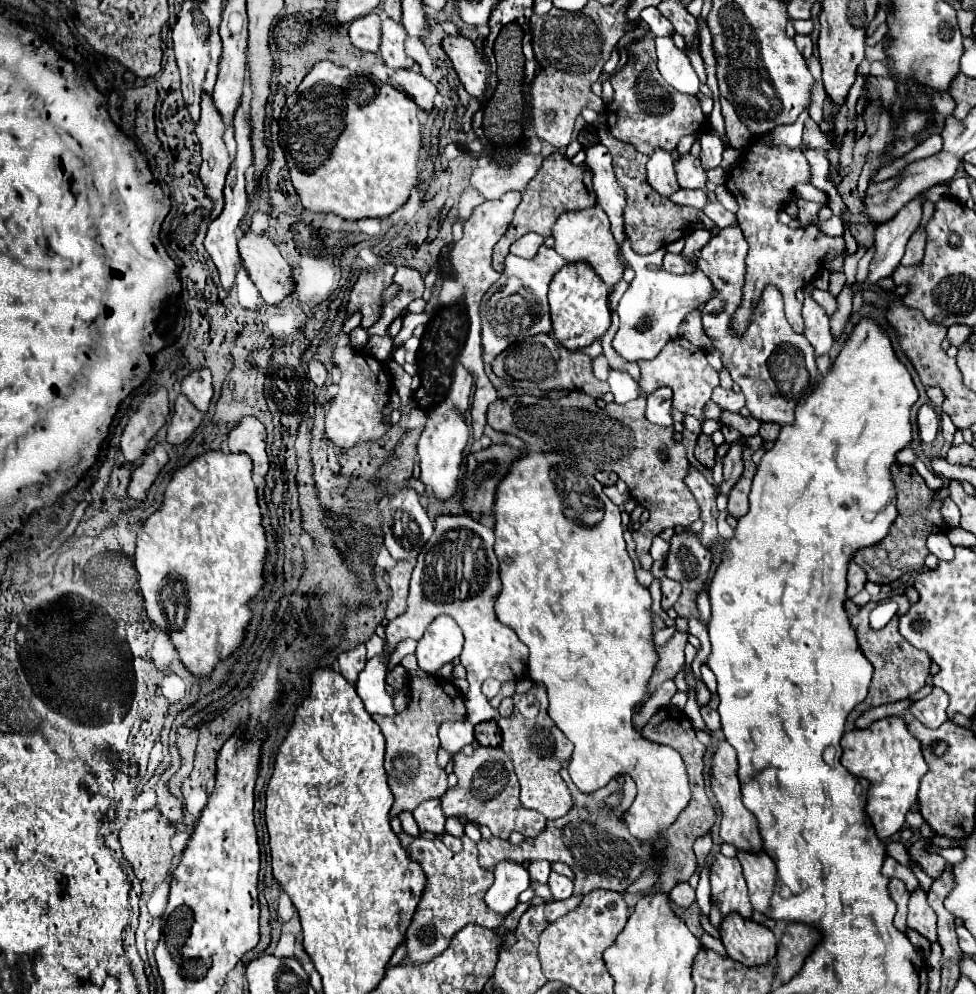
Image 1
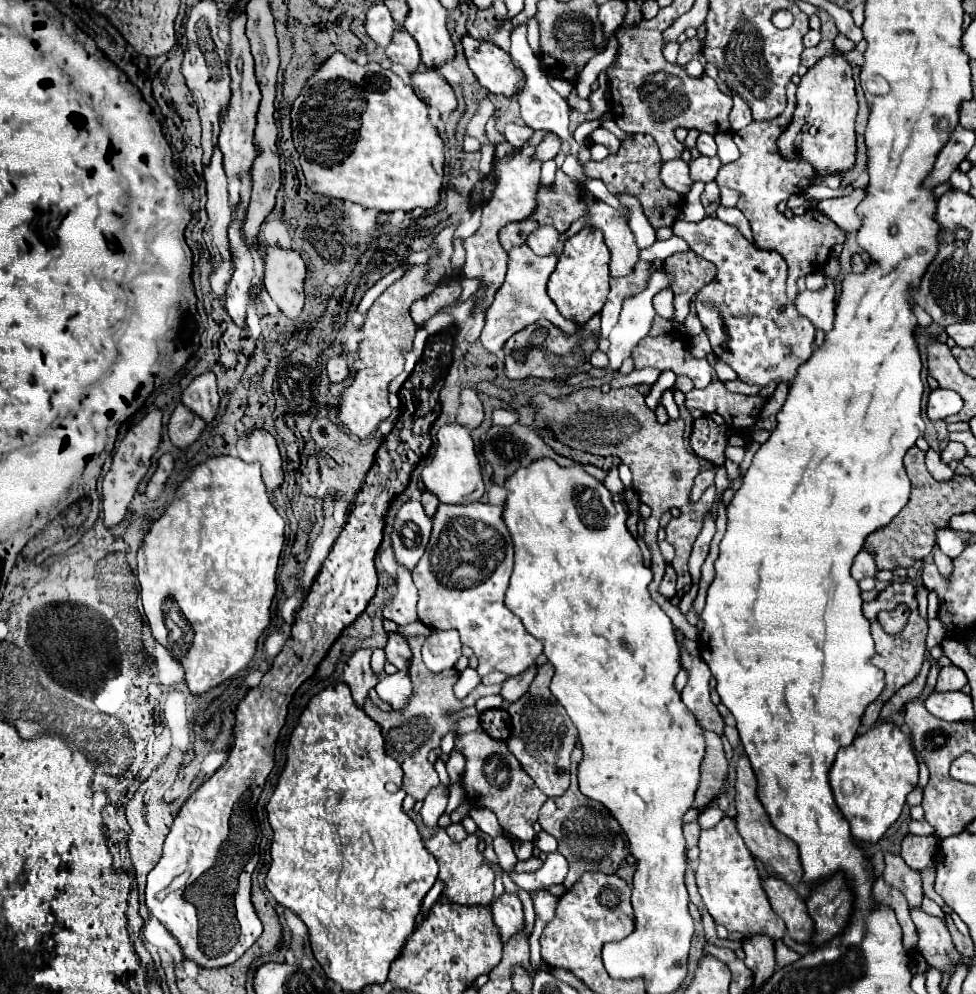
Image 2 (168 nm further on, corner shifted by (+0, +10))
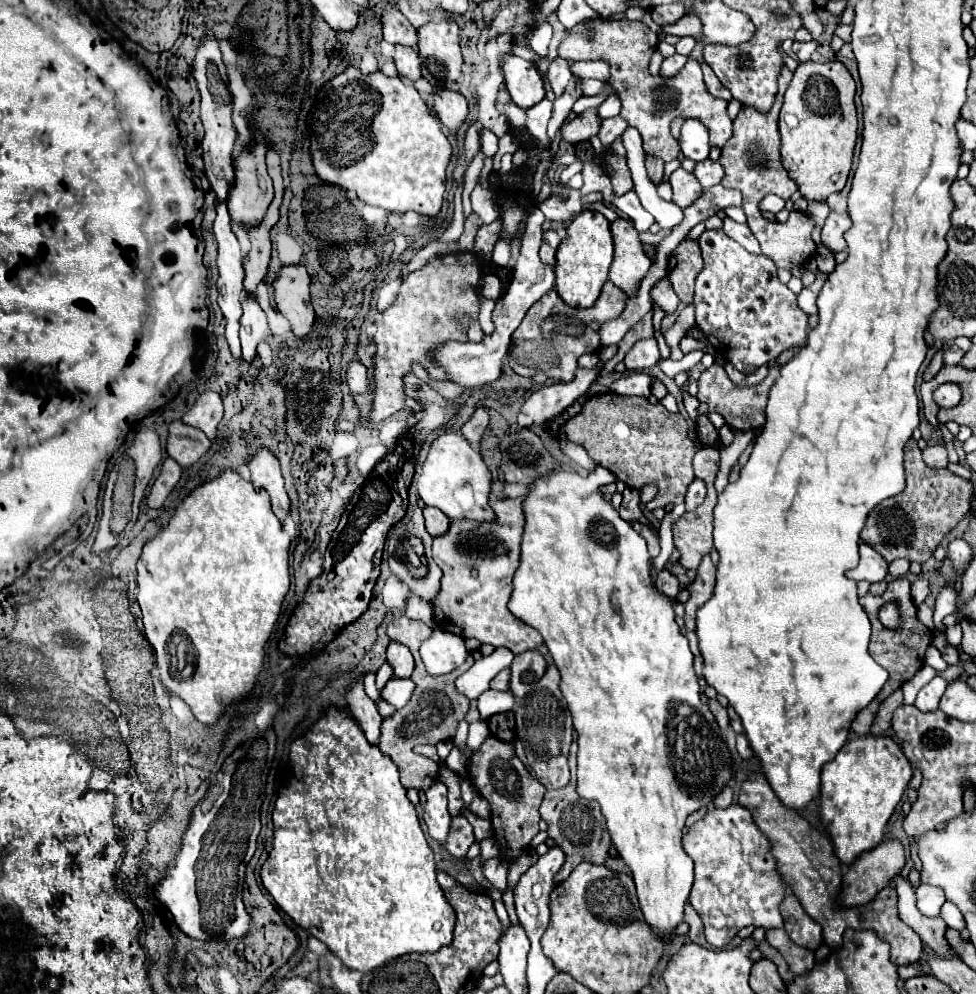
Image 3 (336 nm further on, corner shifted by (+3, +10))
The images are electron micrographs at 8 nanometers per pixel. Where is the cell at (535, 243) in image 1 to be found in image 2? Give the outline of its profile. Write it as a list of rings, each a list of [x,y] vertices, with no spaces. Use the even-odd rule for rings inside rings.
[[[538,227],[528,235],[526,245],[536,253],[536,255],[550,255],[558,251],[558,231],[554,227]]]

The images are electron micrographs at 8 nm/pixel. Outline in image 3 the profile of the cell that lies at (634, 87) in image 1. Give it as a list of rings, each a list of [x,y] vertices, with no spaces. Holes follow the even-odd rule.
[[[587,19],[587,23],[579,23],[573,29],[567,29],[567,37],[559,45],[559,57],[563,59],[607,59],[611,65],[609,83],[617,89],[619,99],[623,101],[621,115],[627,119],[631,127],[637,127],[643,137],[643,149],[647,155],[661,157],[663,161],[677,159],[677,141],[669,131],[669,123],[675,117],[695,117],[703,121],[709,129],[711,147],[723,147],[731,137],[731,119],[727,115],[727,101],[713,97],[705,83],[699,63],[693,59],[683,67],[683,75],[675,75],[671,79],[651,77],[649,75],[649,59],[657,47],[657,33],[653,33],[641,21],[629,19]],[[589,31],[595,31],[593,39],[589,39]]]

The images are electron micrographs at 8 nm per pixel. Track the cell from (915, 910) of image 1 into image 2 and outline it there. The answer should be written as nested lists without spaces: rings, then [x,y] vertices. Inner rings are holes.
[[[914,907],[910,915],[920,935],[920,941],[918,941],[920,955],[940,971],[946,971],[946,967],[956,967],[956,963],[960,961],[960,955],[952,945],[952,937],[948,933],[944,919],[932,917],[924,913],[920,907]]]

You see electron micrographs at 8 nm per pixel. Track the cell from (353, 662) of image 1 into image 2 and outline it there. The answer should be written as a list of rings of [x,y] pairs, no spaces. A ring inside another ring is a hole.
[[[358,649],[344,663],[342,681],[350,687],[350,693],[356,699],[358,707],[362,707],[364,697],[374,687],[374,675],[370,675],[370,655],[372,649]]]

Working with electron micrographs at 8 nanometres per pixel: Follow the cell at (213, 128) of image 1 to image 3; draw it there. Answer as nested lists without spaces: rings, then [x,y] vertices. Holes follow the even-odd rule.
[[[219,203],[217,205],[217,219],[213,223],[213,233],[215,233],[215,239],[219,243],[219,257],[217,257],[217,267],[219,267],[219,279],[217,279],[217,289],[219,289],[219,307],[225,315],[225,339],[231,347],[231,353],[235,359],[241,361],[241,345],[239,345],[239,319],[243,315],[241,311],[241,301],[243,301],[243,277],[245,277],[245,271],[243,271],[243,263],[241,263],[241,251],[239,251],[239,241],[237,237],[233,235],[231,231],[231,217],[227,215],[227,203]]]

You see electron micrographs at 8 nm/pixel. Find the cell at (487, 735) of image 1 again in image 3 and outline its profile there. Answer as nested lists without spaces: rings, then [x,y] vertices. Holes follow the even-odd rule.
[[[513,713],[493,715],[487,725],[491,729],[491,735],[495,735],[497,739],[513,743],[513,739],[515,739],[515,717],[513,717]]]

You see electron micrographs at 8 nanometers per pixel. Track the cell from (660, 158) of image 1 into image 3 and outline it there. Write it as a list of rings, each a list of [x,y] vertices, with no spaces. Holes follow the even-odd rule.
[[[681,167],[671,175],[669,181],[671,181],[671,187],[673,187],[673,203],[679,205],[681,209],[689,207],[703,193],[703,189],[701,189],[699,181],[695,179],[695,175],[681,169]]]

